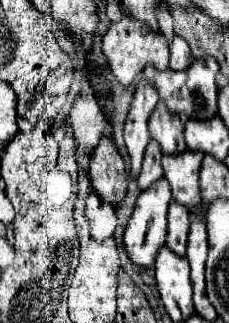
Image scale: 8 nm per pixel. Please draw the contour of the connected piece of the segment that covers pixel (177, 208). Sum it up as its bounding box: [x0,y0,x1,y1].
[165,200,189,256]

